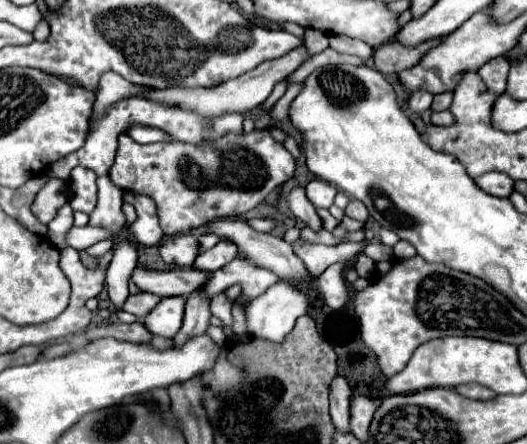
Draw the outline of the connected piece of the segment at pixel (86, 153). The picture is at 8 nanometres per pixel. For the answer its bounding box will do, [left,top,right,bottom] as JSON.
[48,97,244,181]

